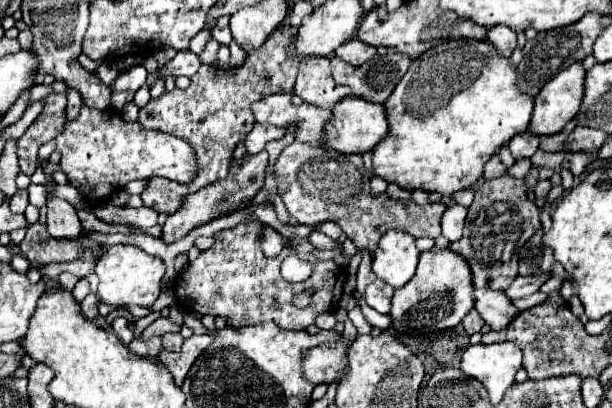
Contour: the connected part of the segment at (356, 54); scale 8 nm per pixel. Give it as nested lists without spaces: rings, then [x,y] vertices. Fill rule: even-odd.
[[[354,37],[348,43],[344,43],[342,47],[338,47],[336,55],[340,59],[344,59],[346,63],[350,63],[350,65],[362,65],[366,59],[376,55],[376,49],[374,47],[366,47],[364,43],[358,43],[356,37]]]

